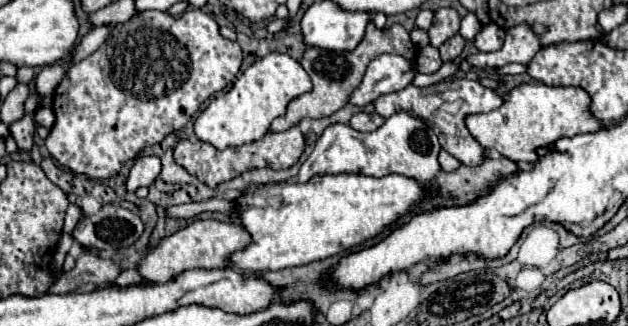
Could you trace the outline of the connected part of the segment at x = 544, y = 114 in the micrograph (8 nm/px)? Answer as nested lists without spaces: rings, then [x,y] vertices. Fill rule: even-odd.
[[[527,83],[515,87],[499,109],[469,115],[469,119],[465,119],[465,125],[483,147],[493,147],[503,157],[517,163],[537,163],[537,151],[541,147],[553,149],[555,141],[561,137],[573,137],[605,127],[599,119],[593,117],[589,107],[591,97],[581,87],[549,87],[543,83]]]

